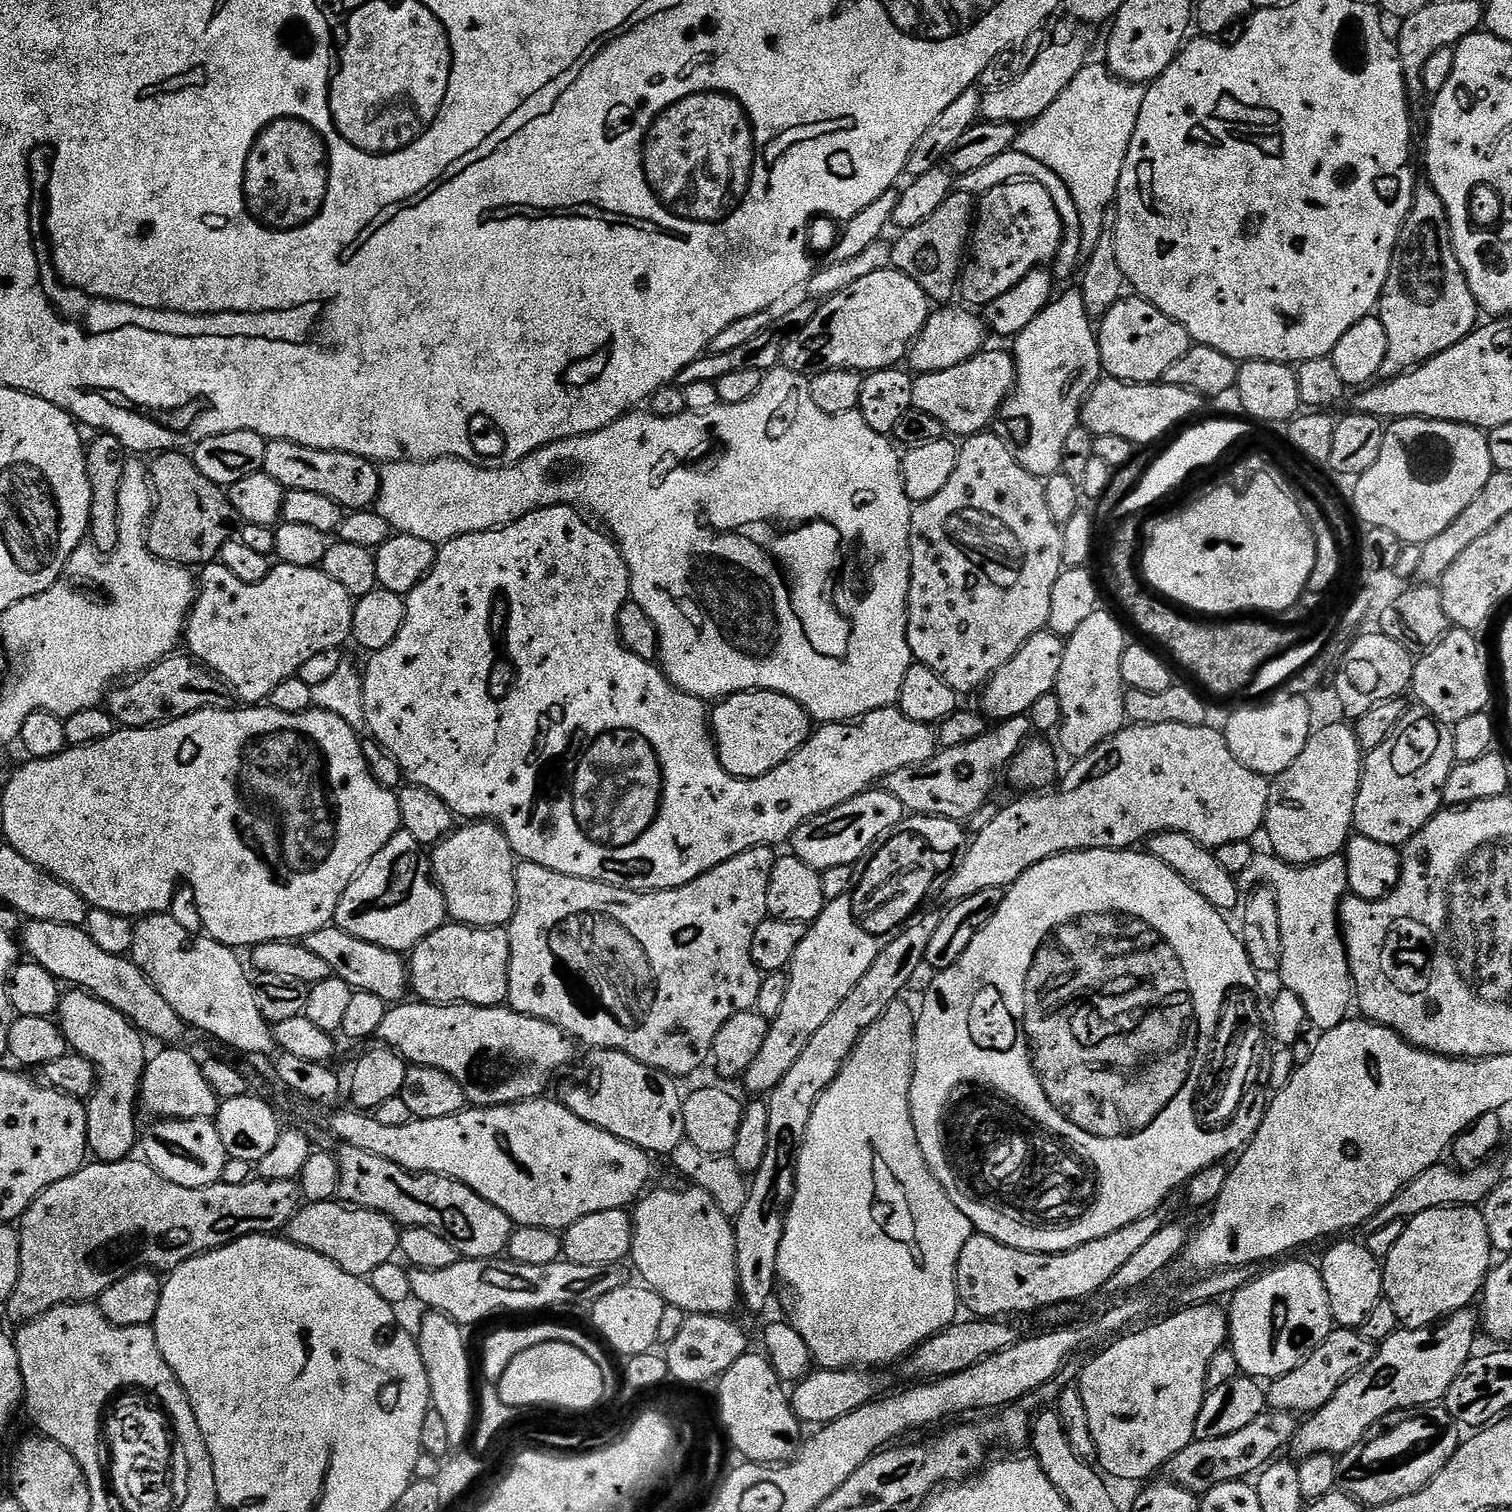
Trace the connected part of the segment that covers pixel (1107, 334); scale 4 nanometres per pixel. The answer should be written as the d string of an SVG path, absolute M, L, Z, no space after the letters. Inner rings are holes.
M1132 294L1129 300L1120 298L1105 313L1098 324L1100 342L1100 366L1111 379L1122 380L1125 384L1154 384L1163 381L1166 370L1188 353L1190 337L1178 322L1171 320L1162 310L1155 308L1151 302Z

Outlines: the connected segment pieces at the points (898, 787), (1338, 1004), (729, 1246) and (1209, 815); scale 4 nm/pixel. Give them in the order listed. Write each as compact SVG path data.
M1027 715L1015 716L1009 720L1001 720L984 735L974 738L973 741L963 742L960 746L953 748L941 747L936 755L931 756L926 762L918 762L914 766L902 766L902 770L894 770L882 781L883 791L894 794L898 802L909 813L941 820L954 820L957 822L968 822L971 816L976 816L984 808L984 803L992 796L992 791L1000 784L1000 779L1005 779L1012 760L1020 749L1028 743L1033 735L1034 729Z
M1268 854L1265 860L1253 859L1238 883L1241 893L1247 894L1261 882L1274 887L1279 905L1281 985L1302 998L1311 1027L1320 1028L1321 1033L1334 1030L1334 1026L1349 1019L1351 1012L1348 1011L1354 1008L1352 971L1338 923L1340 904L1349 895L1344 857L1331 856L1316 864L1288 865Z
M653 1187L636 1201L631 1213L631 1263L636 1263L639 1279L654 1289L665 1305L681 1308L686 1314L728 1316L742 1300L733 1221L722 1214L706 1190L683 1187Z
M1132 724L1126 726L1121 732L1115 732L1109 740L1102 742L1090 754L1079 757L1076 764L1062 779L1055 785L1056 792L1044 790L1039 794L1028 794L1025 800L1016 800L1013 804L1008 804L977 836L971 837L966 858L962 858L960 865L943 881L944 896L948 902L965 900L970 898L970 894L978 894L978 890L990 890L991 888L1008 889L1014 881L1022 878L1022 874L1028 868L1033 868L1038 862L1049 860L1055 856L1062 855L1063 852L1085 852L1091 848L1115 848L1117 850L1132 850L1143 845L1145 841L1160 832L1181 832L1194 842L1198 842L1204 848L1215 850L1218 846L1226 846L1226 842L1251 841L1252 835L1258 833L1264 827L1264 815L1268 805L1269 781L1265 777L1259 776L1254 770L1242 766L1234 754L1230 754L1230 746L1226 742L1223 731L1209 726L1182 726L1181 724Z

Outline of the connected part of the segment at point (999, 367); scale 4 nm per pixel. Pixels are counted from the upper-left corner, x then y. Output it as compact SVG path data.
M981 350L966 362L946 370L919 373L914 379L913 408L930 414L930 418L938 418L945 433L953 437L967 438L985 431L995 421L1000 407L1012 395L1012 389L1016 386L1013 353L988 351Z

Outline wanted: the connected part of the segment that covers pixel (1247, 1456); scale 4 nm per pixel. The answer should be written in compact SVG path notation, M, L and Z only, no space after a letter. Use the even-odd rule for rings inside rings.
M1265 1410L1250 1422L1250 1426L1237 1430L1235 1434L1226 1434L1226 1438L1193 1440L1168 1460L1166 1472L1172 1475L1169 1476L1171 1483L1197 1494L1209 1492L1214 1486L1222 1486L1226 1482L1247 1481L1273 1463L1283 1453L1280 1452L1283 1448L1291 1445L1297 1427L1298 1420L1293 1413Z

